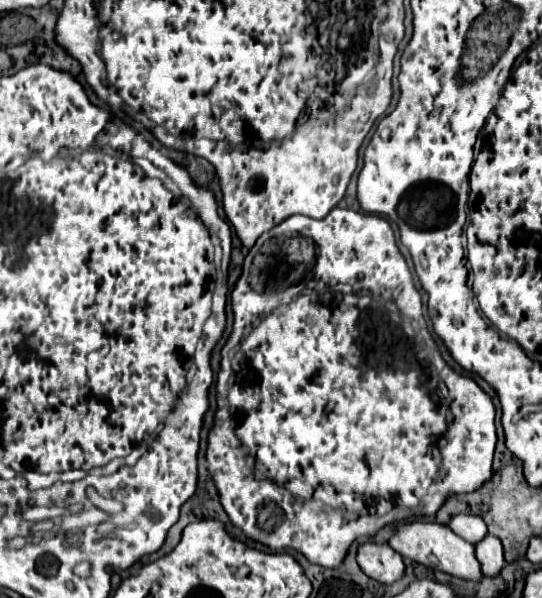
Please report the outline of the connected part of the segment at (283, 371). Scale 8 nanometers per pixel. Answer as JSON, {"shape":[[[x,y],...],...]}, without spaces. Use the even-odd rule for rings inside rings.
{"shape":[[[332,209],[324,219],[308,219],[308,217],[304,217],[304,215],[292,215],[290,219],[286,219],[284,223],[280,223],[280,225],[276,225],[276,227],[272,227],[272,231],[268,231],[268,233],[264,233],[258,241],[256,241],[256,245],[250,249],[250,253],[248,253],[248,257],[246,257],[246,261],[244,261],[244,273],[242,273],[242,277],[240,277],[240,281],[235,284],[234,288],[230,291],[230,299],[231,299],[231,306],[232,311],[234,314],[234,323],[233,329],[231,334],[229,335],[224,347],[221,350],[222,356],[228,356],[229,351],[237,347],[241,340],[242,340],[242,333],[244,329],[248,329],[250,325],[250,329],[248,329],[248,335],[246,335],[246,339],[242,341],[242,345],[240,345],[240,351],[238,351],[238,355],[234,357],[234,361],[232,361],[232,369],[234,369],[234,383],[232,383],[232,387],[230,387],[230,411],[232,411],[232,415],[229,412],[229,405],[228,401],[224,401],[222,403],[222,407],[219,407],[215,414],[215,422],[214,426],[210,430],[208,435],[208,451],[206,453],[208,470],[211,474],[212,480],[216,483],[216,487],[218,487],[218,491],[220,491],[220,501],[222,501],[222,507],[226,509],[226,513],[228,513],[228,517],[230,517],[230,521],[232,521],[232,525],[236,525],[236,527],[240,527],[244,533],[246,533],[246,537],[248,539],[252,539],[252,541],[258,541],[258,543],[264,543],[264,545],[268,545],[270,549],[296,549],[296,551],[300,551],[300,553],[304,553],[306,555],[306,559],[310,561],[310,563],[316,563],[316,565],[322,565],[322,567],[328,567],[328,569],[332,569],[332,567],[338,567],[340,563],[342,563],[342,559],[344,559],[344,555],[346,555],[346,551],[348,551],[348,547],[352,545],[352,541],[354,539],[358,539],[358,537],[368,537],[368,535],[372,535],[372,533],[376,533],[380,527],[384,527],[386,523],[392,523],[390,519],[394,519],[394,521],[400,521],[400,519],[406,519],[406,517],[410,517],[414,511],[416,511],[416,507],[420,505],[420,509],[422,511],[416,511],[416,513],[424,513],[424,515],[432,515],[432,513],[436,513],[440,509],[440,507],[446,501],[448,495],[451,494],[461,494],[461,493],[470,493],[470,491],[474,491],[474,489],[480,488],[490,477],[492,477],[492,457],[494,457],[494,447],[496,447],[496,427],[494,427],[494,415],[496,415],[496,411],[494,411],[494,405],[492,405],[492,399],[476,385],[476,381],[474,379],[470,379],[470,377],[466,377],[466,375],[460,375],[460,373],[456,373],[454,369],[450,369],[446,363],[444,363],[444,359],[440,357],[440,353],[438,351],[432,351],[432,359],[430,359],[430,363],[438,369],[438,373],[440,373],[440,379],[446,383],[446,387],[448,387],[448,393],[450,393],[450,399],[452,399],[452,403],[450,403],[450,421],[448,421],[448,435],[446,435],[446,445],[440,449],[440,441],[442,441],[442,435],[444,435],[444,431],[446,431],[446,409],[442,409],[440,407],[440,401],[434,397],[434,383],[438,383],[438,377],[436,377],[436,373],[434,373],[434,367],[430,365],[430,363],[426,363],[426,361],[422,361],[420,357],[418,357],[418,349],[416,349],[416,345],[414,345],[414,333],[408,333],[410,329],[408,327],[412,327],[410,323],[410,319],[414,319],[414,321],[418,321],[420,325],[424,325],[424,319],[422,319],[422,305],[420,305],[420,295],[418,295],[418,291],[414,289],[414,283],[412,283],[412,275],[410,275],[410,269],[408,269],[408,265],[406,265],[406,261],[404,261],[404,257],[402,257],[402,253],[398,251],[398,247],[396,247],[396,239],[394,239],[394,231],[392,231],[392,227],[390,227],[390,223],[386,221],[386,219],[382,219],[382,217],[378,217],[378,215],[366,215],[366,213],[356,213],[356,211],[352,211],[352,209]],[[288,287],[300,287],[300,293],[304,291],[304,295],[300,295],[300,293],[294,293],[294,289],[292,291],[288,291]],[[260,307],[264,307],[264,311],[258,315],[258,309]],[[262,447],[262,467],[258,467],[258,469],[262,469],[262,475],[254,475],[252,473],[252,467],[248,465],[248,463],[254,463],[254,459],[256,459],[256,453],[258,453],[258,449]],[[452,475],[456,475],[456,477],[460,477],[460,481],[452,481]]]}

